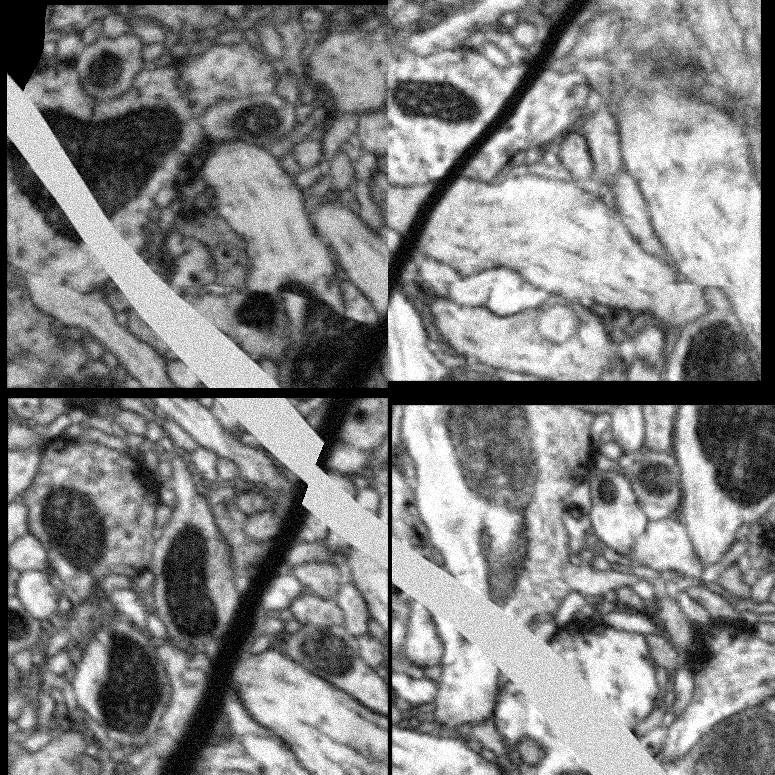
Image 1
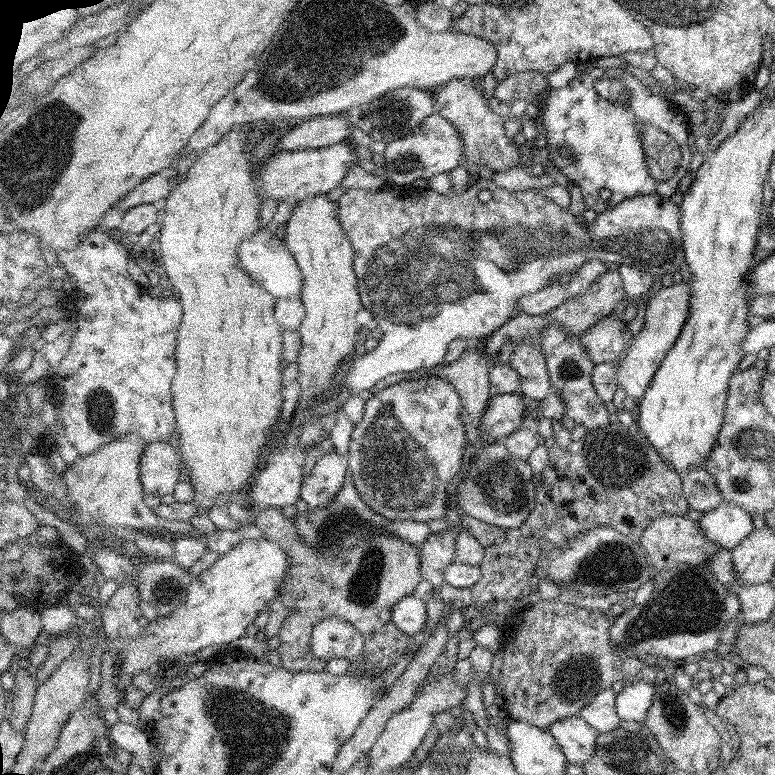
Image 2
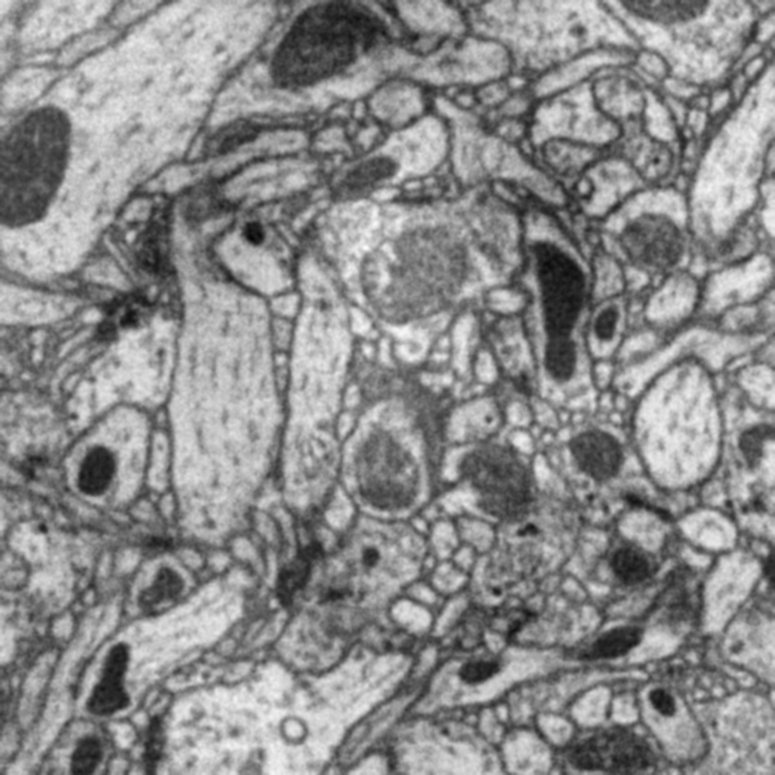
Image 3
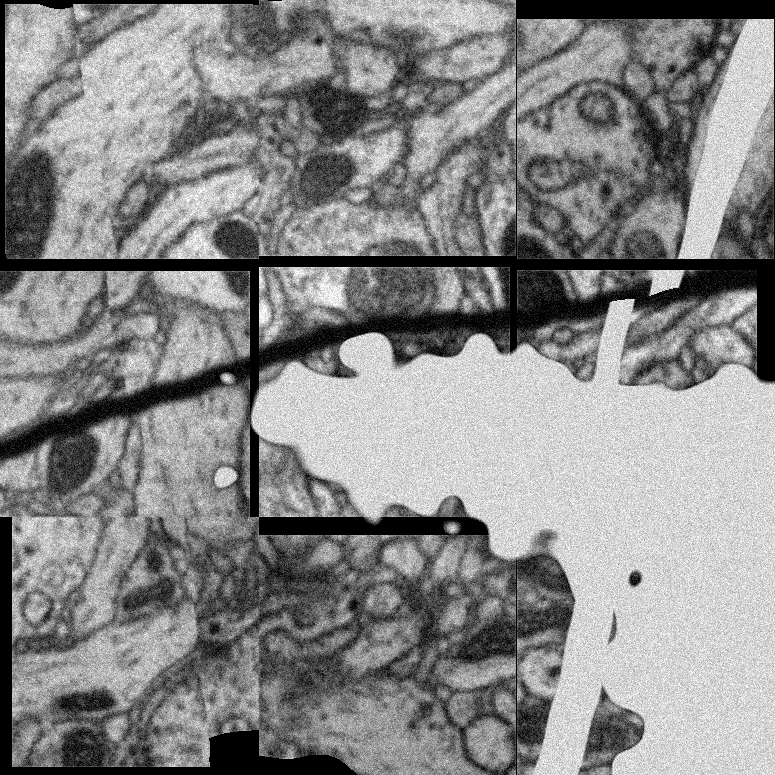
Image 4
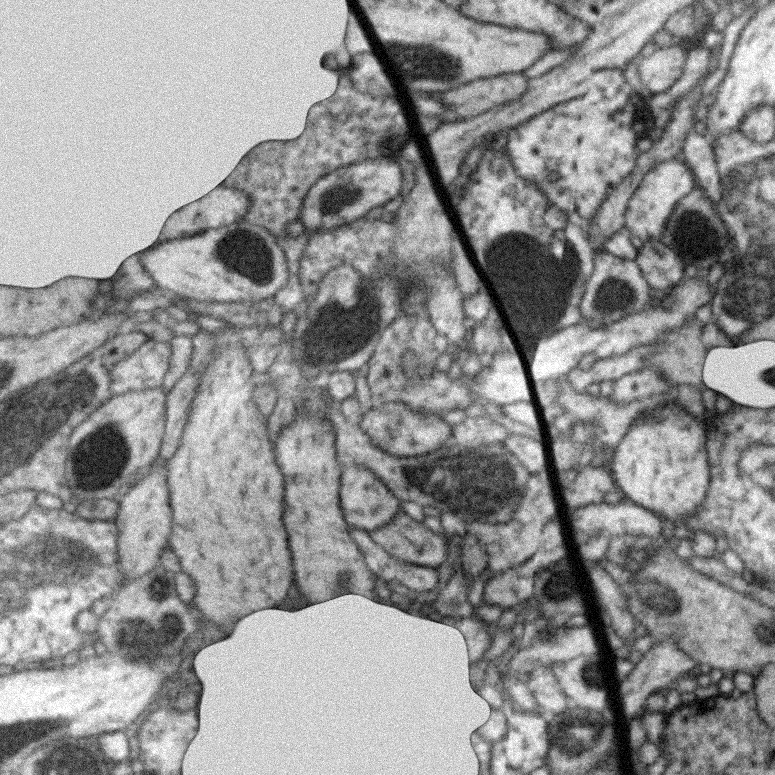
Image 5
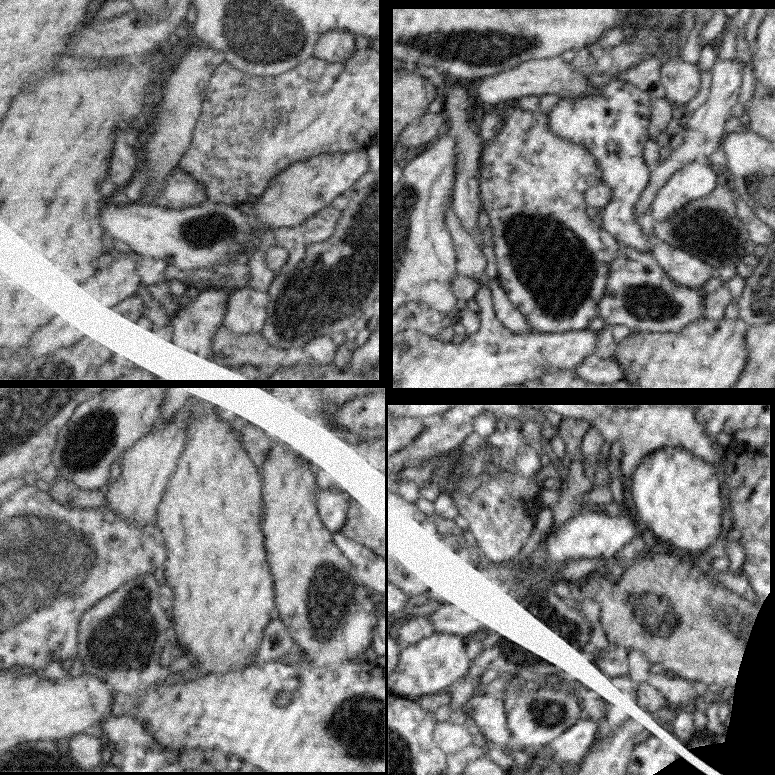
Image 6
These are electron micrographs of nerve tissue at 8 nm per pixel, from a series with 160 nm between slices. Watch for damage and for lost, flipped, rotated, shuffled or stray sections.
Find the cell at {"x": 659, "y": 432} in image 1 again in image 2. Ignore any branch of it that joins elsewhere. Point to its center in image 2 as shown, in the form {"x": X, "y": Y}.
{"x": 322, "y": 132}

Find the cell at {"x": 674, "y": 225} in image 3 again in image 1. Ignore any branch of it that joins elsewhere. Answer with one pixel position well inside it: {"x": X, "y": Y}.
{"x": 490, "y": 469}

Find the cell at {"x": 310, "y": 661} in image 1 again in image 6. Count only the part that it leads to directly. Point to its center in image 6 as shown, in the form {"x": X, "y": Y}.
{"x": 687, "y": 269}

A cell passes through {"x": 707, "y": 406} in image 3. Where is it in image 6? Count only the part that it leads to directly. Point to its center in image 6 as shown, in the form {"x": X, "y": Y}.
{"x": 676, "y": 496}

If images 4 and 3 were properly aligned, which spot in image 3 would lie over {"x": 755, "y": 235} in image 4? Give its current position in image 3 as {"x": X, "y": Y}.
{"x": 738, "y": 203}

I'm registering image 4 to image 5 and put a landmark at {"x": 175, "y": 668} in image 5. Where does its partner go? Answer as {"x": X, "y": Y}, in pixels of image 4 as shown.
{"x": 166, "y": 651}

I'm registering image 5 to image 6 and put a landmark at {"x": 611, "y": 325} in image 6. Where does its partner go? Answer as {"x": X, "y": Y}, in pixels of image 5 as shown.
{"x": 586, "y": 324}

